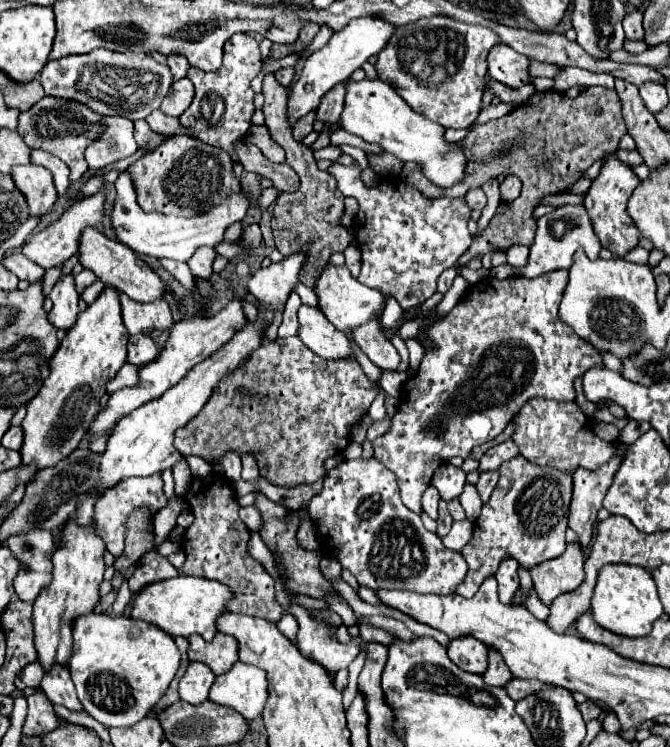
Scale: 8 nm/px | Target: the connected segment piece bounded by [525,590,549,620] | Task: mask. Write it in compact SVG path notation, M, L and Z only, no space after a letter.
M531 590L531 594L529 594L529 600L527 600L527 604L525 604L531 612L533 612L533 616L535 618L541 618L541 620L547 620L547 616L549 616L549 608L537 598L537 594L535 594L535 590Z

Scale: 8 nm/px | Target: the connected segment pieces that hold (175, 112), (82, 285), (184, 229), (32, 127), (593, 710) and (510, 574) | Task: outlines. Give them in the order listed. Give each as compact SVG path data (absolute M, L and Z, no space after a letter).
M181 78L173 82L171 92L167 94L159 110L167 116L181 116L189 108L191 100L193 100L193 84L189 78Z
M81 270L81 272L75 276L75 286L77 286L77 290L79 290L79 296L81 296L81 292L83 292L87 286L91 286L95 280L97 280L97 276L91 274L91 270Z
M121 172L121 176L115 182L115 204L111 210L111 226L115 230L117 242L127 244L133 252L143 254L143 256L153 256L153 258L171 258L171 260L181 260L187 262L193 252L199 246L215 246L223 240L225 230L233 222L241 222L247 214L247 210L253 206L253 194L241 188L237 194L229 194L219 206L213 206L205 214L193 216L193 218L181 218L175 214L159 214L159 212L145 212L135 200L135 190L131 180L127 178L127 172Z
M45 96L35 106L31 106L31 110L27 110L19 116L17 132L29 148L41 148L41 150L57 156L59 160L63 160L71 170L71 174L69 174L71 182L77 182L89 170L89 166L83 158L85 148L91 142L95 142L99 138L99 134L103 134L101 120L103 118L99 114L95 114L91 108L83 106L81 102Z
M587 700L587 702L583 702L583 704L579 704L579 712L581 712L581 716L583 716L583 720L585 722L589 722L589 720L593 720L593 718L599 718L601 716L601 708L595 704L595 702L591 702L591 700Z
M505 558L495 574L499 582L499 600L503 604L513 604L511 598L515 598L515 590L519 588L519 576L517 576L517 562L513 558Z

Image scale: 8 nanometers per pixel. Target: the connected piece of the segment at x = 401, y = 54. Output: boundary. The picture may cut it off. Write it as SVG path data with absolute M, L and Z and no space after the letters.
M435 16L435 18L419 18L417 22L395 26L395 34L391 36L391 42L379 52L379 60L375 64L377 76L391 84L397 94L417 112L427 116L429 120L441 124L443 128L469 128L479 112L483 110L481 96L483 86L487 80L487 54L493 46L501 44L501 38L493 34L493 30L487 30L485 26L471 26L453 18Z

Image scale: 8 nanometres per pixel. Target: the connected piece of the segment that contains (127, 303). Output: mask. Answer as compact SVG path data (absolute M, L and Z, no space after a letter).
M121 292L121 316L123 316L123 324L129 336L135 336L145 328L171 330L173 326L167 300L139 304L139 302L131 302L131 298L127 298L127 294Z

